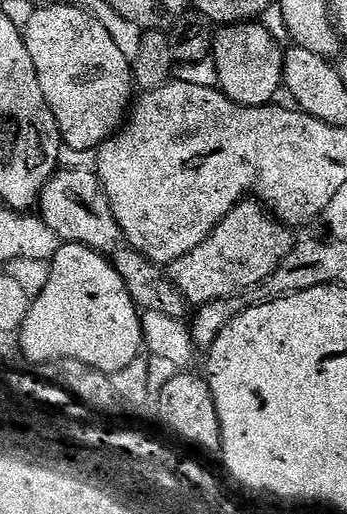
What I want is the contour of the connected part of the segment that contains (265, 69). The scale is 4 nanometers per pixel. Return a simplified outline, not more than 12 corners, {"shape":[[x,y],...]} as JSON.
{"shape":[[261,23],[216,30],[216,84],[241,105],[282,88],[283,49]]}

